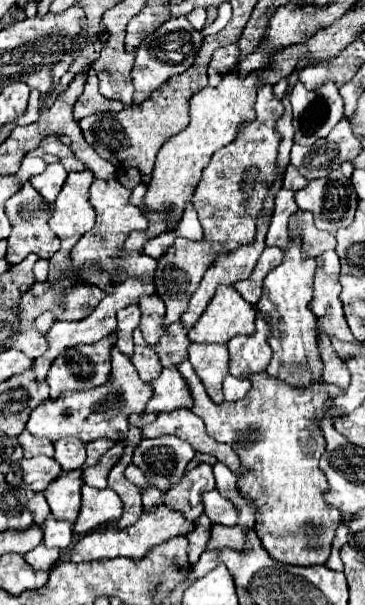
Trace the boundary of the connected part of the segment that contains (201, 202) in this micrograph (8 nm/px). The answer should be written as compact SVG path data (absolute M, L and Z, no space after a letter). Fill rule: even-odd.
M258 85L258 99L254 105L256 119L246 121L238 127L236 139L218 149L210 163L202 173L200 187L194 191L194 209L198 211L198 219L204 229L204 237L200 241L190 241L184 237L176 237L174 245L166 249L166 253L158 259L158 269L154 273L154 285L158 297L166 305L166 325L178 321L178 317L186 311L192 293L198 289L202 275L210 267L210 261L222 249L234 249L234 245L242 245L242 241L250 241L254 237L254 213L258 205L262 205L262 197L266 197L266 189L270 181L274 181L274 157L278 151L278 133L274 133L274 121L282 115L282 101L272 93L272 85ZM256 165L258 175L252 183L250 197L244 195L244 181L248 179L248 167Z

